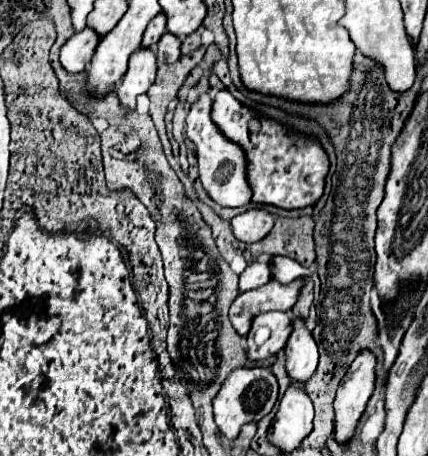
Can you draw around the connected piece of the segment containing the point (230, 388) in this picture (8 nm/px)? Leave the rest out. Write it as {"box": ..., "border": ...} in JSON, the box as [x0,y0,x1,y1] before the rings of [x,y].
{"box":[213,366,277,440],"border":[[[263,366],[237,368],[235,372],[231,372],[231,376],[227,376],[227,380],[223,382],[223,388],[213,398],[215,422],[229,440],[235,440],[239,436],[241,426],[247,422],[261,420],[265,414],[269,414],[275,400],[277,400],[277,380],[271,374],[271,370]]]}

